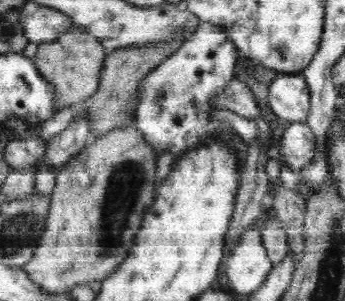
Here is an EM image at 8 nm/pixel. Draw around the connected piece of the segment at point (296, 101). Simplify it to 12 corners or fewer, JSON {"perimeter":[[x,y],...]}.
{"perimeter":[[278,76],[269,85],[268,107],[279,131],[306,122],[307,81]]}

